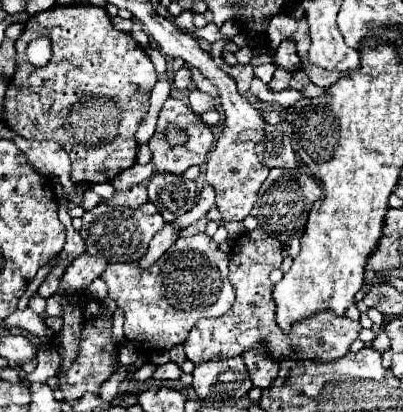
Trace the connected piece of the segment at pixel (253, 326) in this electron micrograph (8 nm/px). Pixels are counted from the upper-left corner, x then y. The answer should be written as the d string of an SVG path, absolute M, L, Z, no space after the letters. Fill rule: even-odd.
M262 227L254 231L246 231L234 243L230 251L230 281L236 289L236 301L228 313L216 319L202 319L196 323L196 329L190 331L184 341L186 359L194 365L202 361L230 359L242 355L248 349L266 347L268 355L274 361L284 361L288 357L308 361L334 361L348 353L350 343L360 333L360 323L350 321L348 317L336 317L336 313L316 313L316 317L308 317L308 321L300 321L300 325L292 325L292 331L280 333L276 329L276 303L272 298L274 284L270 280L272 269L279 269L284 257L282 243L276 237L270 237Z

